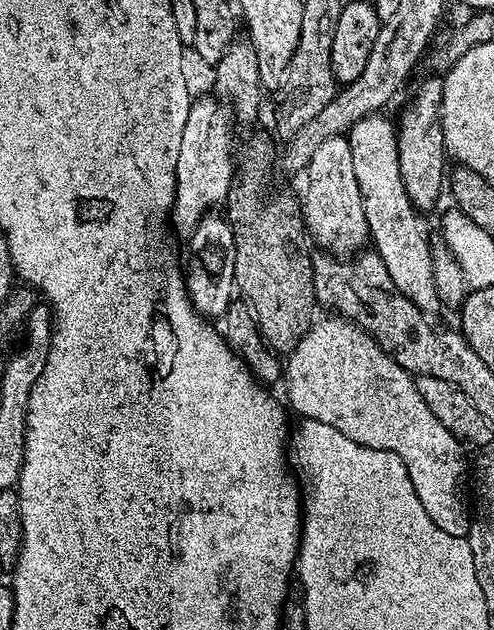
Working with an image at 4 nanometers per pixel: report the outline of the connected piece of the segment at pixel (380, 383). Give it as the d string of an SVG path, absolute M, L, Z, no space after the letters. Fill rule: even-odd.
M334 316L335 318L323 318L312 321L311 326L305 332L303 338L296 344L294 349L289 353L285 360L285 382L287 378L287 398L291 401L290 409L299 413L300 419L311 418L313 422L321 424L329 424L331 430L336 430L345 435L349 440L353 440L358 446L365 448L377 448L378 450L388 450L397 456L401 456L401 460L405 464L405 468L409 472L409 480L413 480L413 488L417 492L417 500L421 500L421 508L425 508L425 512L429 512L429 520L433 520L433 524L437 528L441 528L441 532L449 532L449 536L457 536L458 538L466 538L467 533L471 531L471 519L473 517L473 498L469 493L469 458L467 462L467 454L464 443L456 438L455 433L449 428L445 428L445 424L441 424L441 420L437 420L437 416L433 416L433 412L429 412L429 404L425 404L425 400L421 400L421 392L417 392L417 384L410 370L401 368L401 364L397 364L397 360L393 360L391 354L379 347L371 335L366 334L360 326L355 322L342 316Z

